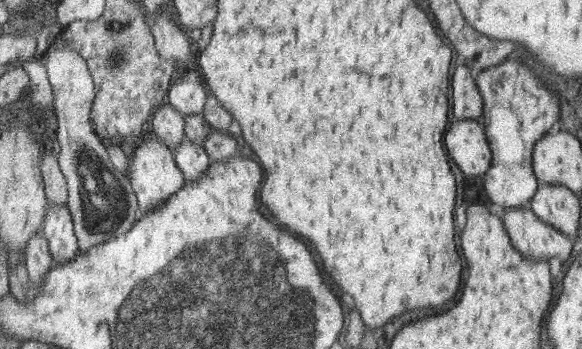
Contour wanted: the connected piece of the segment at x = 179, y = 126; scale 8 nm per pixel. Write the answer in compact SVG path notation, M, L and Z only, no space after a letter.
M166 103L160 108L151 121L153 131L156 136L172 151L176 156L176 149L186 141L186 121L170 103Z

